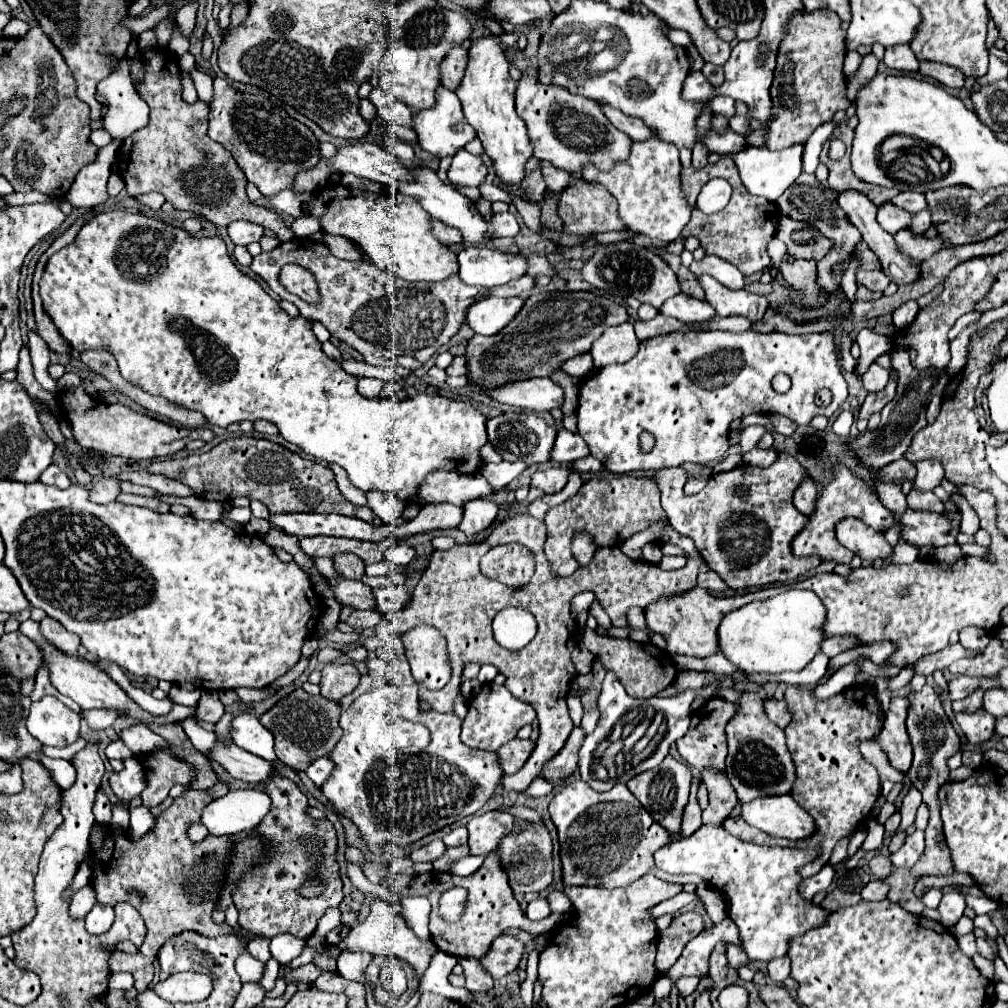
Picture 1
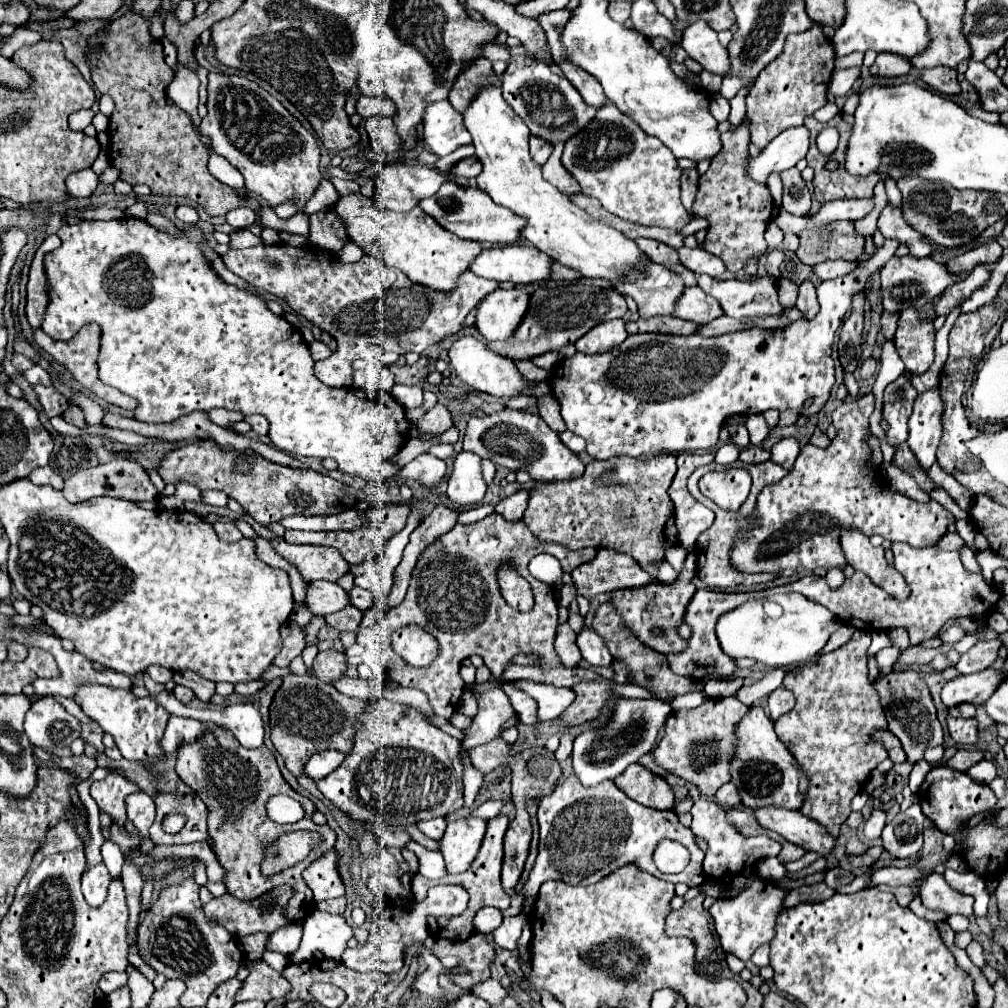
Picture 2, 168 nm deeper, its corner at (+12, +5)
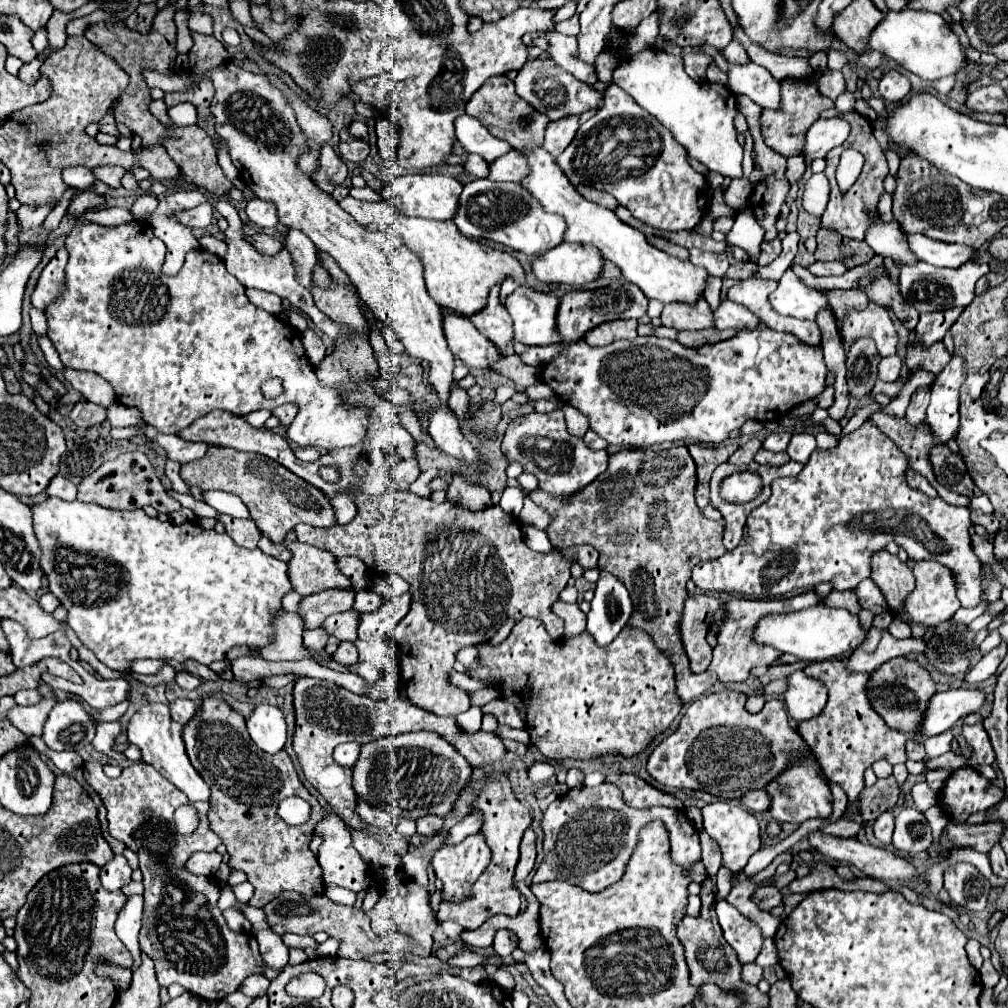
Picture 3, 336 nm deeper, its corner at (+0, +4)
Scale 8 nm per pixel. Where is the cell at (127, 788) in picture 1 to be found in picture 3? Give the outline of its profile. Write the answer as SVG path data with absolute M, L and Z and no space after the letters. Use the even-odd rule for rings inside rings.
M86 762L84 778L100 794L100 798L108 810L110 834L138 854L140 870L144 874L144 918L142 918L142 930L140 930L140 948L154 960L160 986L168 988L170 984L176 982L176 984L184 986L188 992L192 992L208 1002L218 1002L218 1000L224 1000L228 994L236 992L240 988L242 980L250 974L264 974L264 976L272 978L274 972L264 964L264 960L258 952L256 938L250 934L236 934L236 932L228 930L222 910L216 906L216 900L220 896L218 880L208 878L208 876L192 876L190 872L184 870L184 862L188 860L190 854L194 854L198 850L216 850L222 844L220 836L214 836L212 828L208 828L210 804L196 802L194 806L202 820L198 830L192 836L178 836L174 822L172 822L172 812L178 806L186 804L188 798L170 780L160 778L158 772L150 764L134 762L134 764L126 766L118 778L108 778L102 772L100 762ZM144 808L150 808L152 812L148 816L144 816L142 814Z

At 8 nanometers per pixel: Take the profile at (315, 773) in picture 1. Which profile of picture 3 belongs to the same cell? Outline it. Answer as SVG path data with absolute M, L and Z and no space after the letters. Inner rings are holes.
M354 742L340 744L334 748L334 760L336 760L336 764L340 764L344 768L352 768L356 764L358 756L360 756L360 744L354 744Z

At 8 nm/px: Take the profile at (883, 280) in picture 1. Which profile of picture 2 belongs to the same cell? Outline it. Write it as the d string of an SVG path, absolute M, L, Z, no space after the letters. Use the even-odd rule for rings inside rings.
M824 261L824 263L814 265L812 271L818 275L820 281L826 281L826 279L836 279L840 275L846 275L854 267L856 267L856 263L852 263L852 261Z

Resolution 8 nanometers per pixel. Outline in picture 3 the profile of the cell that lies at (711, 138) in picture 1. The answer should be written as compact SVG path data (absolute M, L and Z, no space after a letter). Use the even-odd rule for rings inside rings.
M612 26L604 50L614 58L622 58L612 72L614 84L626 90L642 110L660 120L660 124L672 132L674 140L688 150L690 158L728 178L738 178L742 174L742 146L736 140L736 128L732 122L736 116L736 96L726 86L706 86L704 82L692 80L684 72L682 58L670 56L662 50L648 48L632 54L628 36L618 26Z

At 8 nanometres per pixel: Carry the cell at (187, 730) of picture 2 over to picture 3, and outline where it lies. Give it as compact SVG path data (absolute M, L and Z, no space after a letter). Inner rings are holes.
M178 698L170 704L170 714L176 722L180 722L182 726L186 726L198 712L198 706L190 700L190 698Z

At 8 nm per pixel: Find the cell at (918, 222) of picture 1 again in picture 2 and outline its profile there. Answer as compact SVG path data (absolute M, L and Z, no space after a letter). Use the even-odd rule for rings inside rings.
M888 239L882 249L878 249L868 261L858 263L852 273L832 281L822 281L818 285L820 313L812 321L798 319L780 329L752 327L718 337L642 333L628 335L620 345L604 353L586 355L576 351L572 357L562 359L548 375L552 395L562 407L562 417L568 429L586 439L586 451L592 459L610 459L618 455L656 455L660 451L710 451L710 447L718 443L718 433L726 417L732 415L746 417L768 409L796 409L804 415L816 415L828 401L834 387L834 361L830 357L834 331L846 317L852 297L864 289L868 277L882 269L896 249L898 243ZM808 399L814 399L814 403L804 409L804 401Z

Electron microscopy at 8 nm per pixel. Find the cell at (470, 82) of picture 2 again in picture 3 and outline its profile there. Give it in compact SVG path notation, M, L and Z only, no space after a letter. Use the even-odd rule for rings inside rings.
M492 76L488 84L482 84L472 94L472 100L466 104L466 114L478 118L490 130L492 136L510 142L516 150L534 148L536 144L540 146L544 140L544 128L548 124L548 118L544 114L536 112L528 102L516 96L514 82L506 76Z

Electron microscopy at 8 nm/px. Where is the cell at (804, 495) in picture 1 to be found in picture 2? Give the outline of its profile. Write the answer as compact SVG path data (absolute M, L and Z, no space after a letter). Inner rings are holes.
M786 437L782 441L778 441L774 447L772 447L772 461L774 463L780 463L784 469L792 469L798 453L800 453L800 445L798 445L798 439L796 437Z

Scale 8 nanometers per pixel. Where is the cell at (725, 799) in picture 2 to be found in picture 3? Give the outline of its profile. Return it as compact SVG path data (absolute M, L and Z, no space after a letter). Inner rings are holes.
M754 790L754 792L746 792L742 798L740 798L742 806L752 810L752 812L766 812L770 808L770 798L764 790Z

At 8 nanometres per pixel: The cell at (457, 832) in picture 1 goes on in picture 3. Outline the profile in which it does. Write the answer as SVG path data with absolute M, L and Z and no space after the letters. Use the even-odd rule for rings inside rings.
M424 816L424 818L416 820L416 826L418 826L418 834L432 838L444 826L444 818L440 818L440 816Z

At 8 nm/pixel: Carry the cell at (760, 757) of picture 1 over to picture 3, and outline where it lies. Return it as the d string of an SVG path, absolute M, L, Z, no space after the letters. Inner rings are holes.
M808 756L792 760L792 764L788 764L788 768L784 768L784 772L780 772L772 784L764 786L764 792L772 796L772 808L768 812L778 822L802 824L808 818L826 818L832 812L832 794L828 792L828 782L822 778L816 764L808 760Z

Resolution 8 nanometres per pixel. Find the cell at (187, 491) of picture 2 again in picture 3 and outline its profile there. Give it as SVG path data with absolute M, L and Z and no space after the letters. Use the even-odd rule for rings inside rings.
M140 422L140 426L144 428L146 438L150 442L158 442L166 450L168 458L174 460L174 462L178 462L180 466L184 466L184 464L188 464L188 462L192 462L196 458L202 458L204 452L206 452L206 448L208 448L202 442L186 442L186 440L182 440L178 436L172 436L172 434L160 434L160 432L156 432L156 428L146 426L142 422Z

